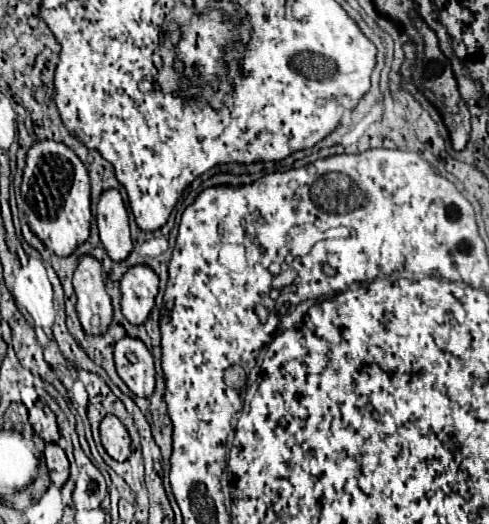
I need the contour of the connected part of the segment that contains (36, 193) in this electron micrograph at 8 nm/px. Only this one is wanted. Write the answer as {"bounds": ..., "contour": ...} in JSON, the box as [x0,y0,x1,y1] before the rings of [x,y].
{"bounds":[21,140,91,258],"contour":[[[45,140],[37,142],[27,152],[27,166],[23,170],[23,184],[21,184],[21,196],[25,198],[25,216],[29,222],[31,232],[59,258],[71,256],[81,244],[89,240],[91,232],[91,190],[89,190],[89,174],[83,166],[83,162],[75,156],[71,148],[67,148],[61,142]]]}

